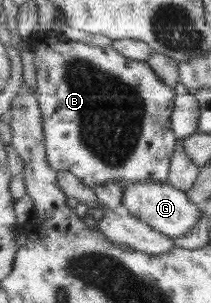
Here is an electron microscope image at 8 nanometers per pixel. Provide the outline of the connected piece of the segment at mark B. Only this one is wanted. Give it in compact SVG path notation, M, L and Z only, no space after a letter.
M60 31L35 33L29 39L29 42L34 55L36 85L40 108L42 109L44 134L46 135L47 157L52 168L55 168L57 171L71 172L83 185L91 190L99 187L99 185L107 185L107 183L115 181L125 181L125 183L168 183L170 181L171 160L178 144L178 137L171 125L171 114L174 112L174 101L177 93L155 73L155 70L148 62L128 58L126 54L119 53L119 50L115 49L112 45L97 47L73 41L64 32Z

